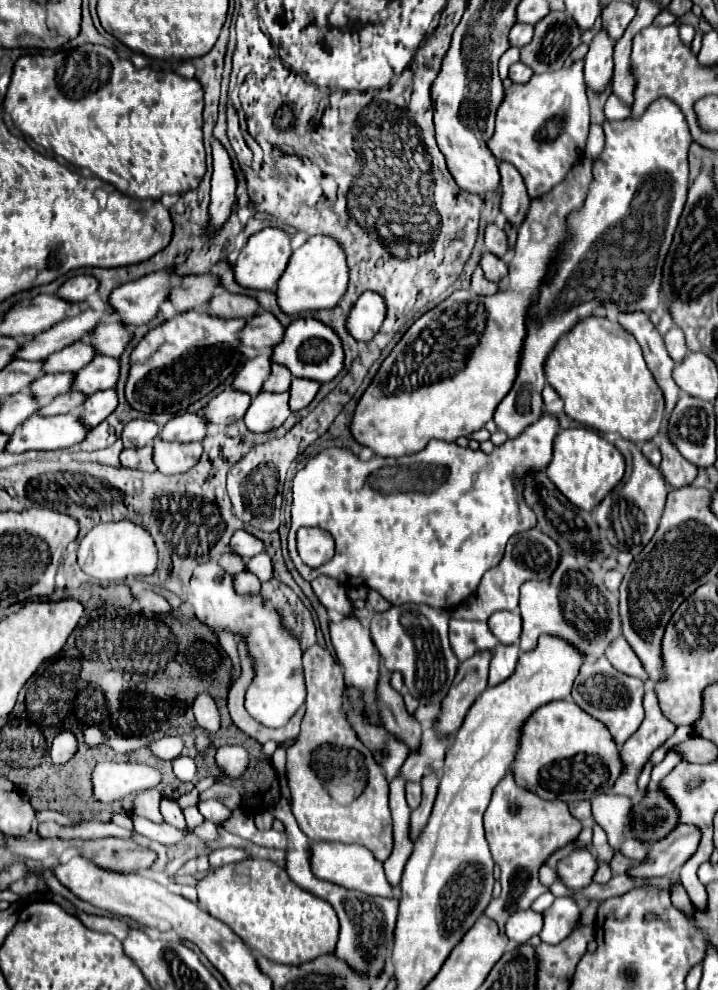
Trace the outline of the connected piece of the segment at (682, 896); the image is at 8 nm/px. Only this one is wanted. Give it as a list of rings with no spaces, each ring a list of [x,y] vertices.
[[[676,884],[676,887],[670,890],[670,892],[672,892],[672,902],[674,902],[680,910],[684,910],[684,912],[690,916],[690,914],[692,914],[692,902],[688,902],[690,898],[688,898],[688,894],[686,894],[686,890],[682,884]]]

